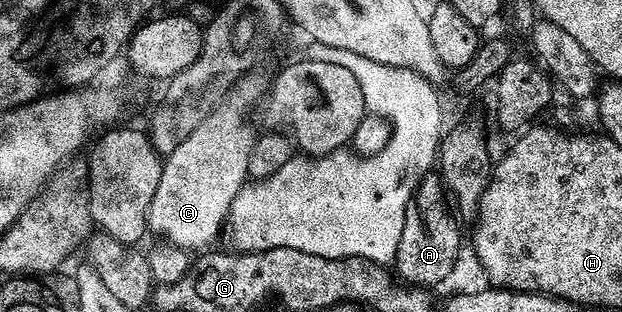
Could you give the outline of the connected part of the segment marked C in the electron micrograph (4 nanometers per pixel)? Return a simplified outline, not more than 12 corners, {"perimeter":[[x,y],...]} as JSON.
{"perimeter":[[239,117],[166,154],[148,226],[207,248],[248,184]]}

